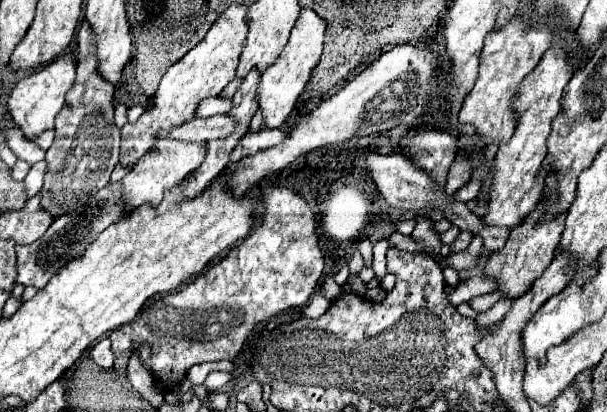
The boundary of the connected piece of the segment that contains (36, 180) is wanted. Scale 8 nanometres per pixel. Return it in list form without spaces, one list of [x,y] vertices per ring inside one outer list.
[[[42,160],[42,162],[36,162],[36,164],[32,164],[32,168],[30,168],[28,176],[24,178],[24,184],[26,184],[26,194],[28,194],[28,198],[32,198],[32,196],[36,196],[36,194],[40,192],[40,188],[42,188],[42,182],[44,182],[44,174],[46,174],[46,162],[44,162],[44,160]]]

